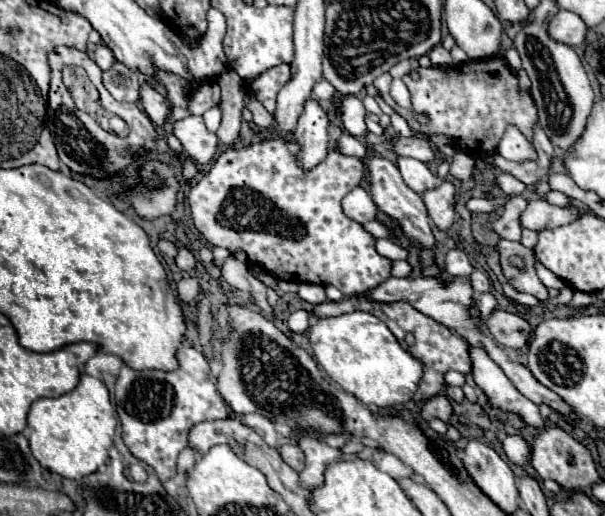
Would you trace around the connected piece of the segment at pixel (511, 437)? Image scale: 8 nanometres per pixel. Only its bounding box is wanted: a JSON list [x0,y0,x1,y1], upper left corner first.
[502,434,532,468]

